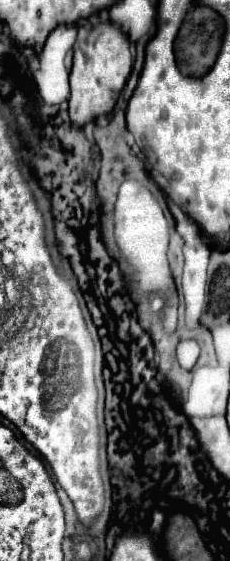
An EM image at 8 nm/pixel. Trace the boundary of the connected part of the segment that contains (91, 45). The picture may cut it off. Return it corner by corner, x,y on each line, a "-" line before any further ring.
106,22
106,24
98,24
98,26
78,26
78,40
74,44
74,66
70,72
70,120
72,124
76,124
78,128
86,126
88,122
94,122
98,116
106,116
114,110
116,106
116,96
114,90
118,92
120,88
124,88
128,76
132,70
132,54
130,54
130,40
128,36
116,28
114,24

